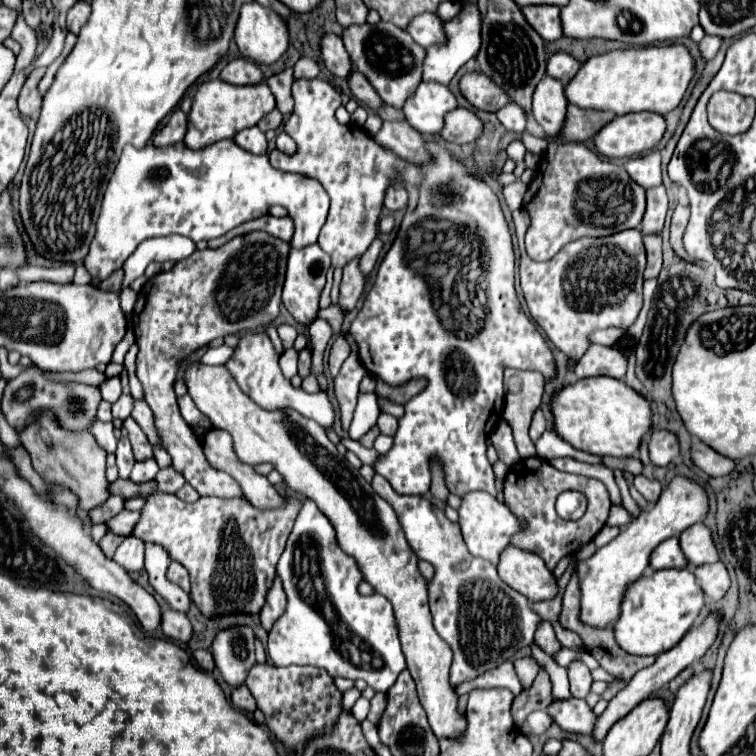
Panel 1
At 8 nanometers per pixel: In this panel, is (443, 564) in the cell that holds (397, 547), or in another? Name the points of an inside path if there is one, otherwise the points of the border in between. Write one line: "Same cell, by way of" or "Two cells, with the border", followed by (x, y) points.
Two cells, with the border (370, 482), (372, 488), (392, 506), (394, 512), (398, 515), (398, 520), (404, 529), (406, 540), (419, 560)

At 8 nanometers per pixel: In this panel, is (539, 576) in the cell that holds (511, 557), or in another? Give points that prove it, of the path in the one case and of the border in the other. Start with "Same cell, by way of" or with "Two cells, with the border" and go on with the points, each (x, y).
Same cell, by way of (522, 567), (533, 576)

